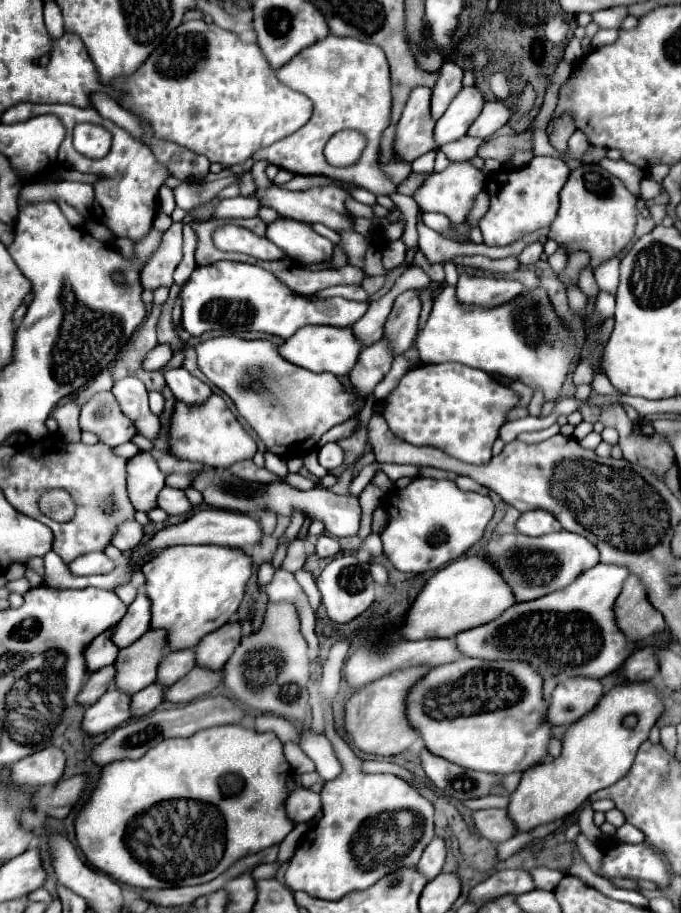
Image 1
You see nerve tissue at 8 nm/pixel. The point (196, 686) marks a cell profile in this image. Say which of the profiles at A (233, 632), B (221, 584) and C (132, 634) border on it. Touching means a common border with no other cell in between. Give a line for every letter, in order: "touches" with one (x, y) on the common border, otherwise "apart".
A: touches (209, 668)
B: apart
C: apart

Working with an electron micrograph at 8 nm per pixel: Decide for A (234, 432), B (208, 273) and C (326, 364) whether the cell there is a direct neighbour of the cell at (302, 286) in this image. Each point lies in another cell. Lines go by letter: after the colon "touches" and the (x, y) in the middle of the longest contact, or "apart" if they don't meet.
A: apart
B: touches (282, 280)
C: apart

